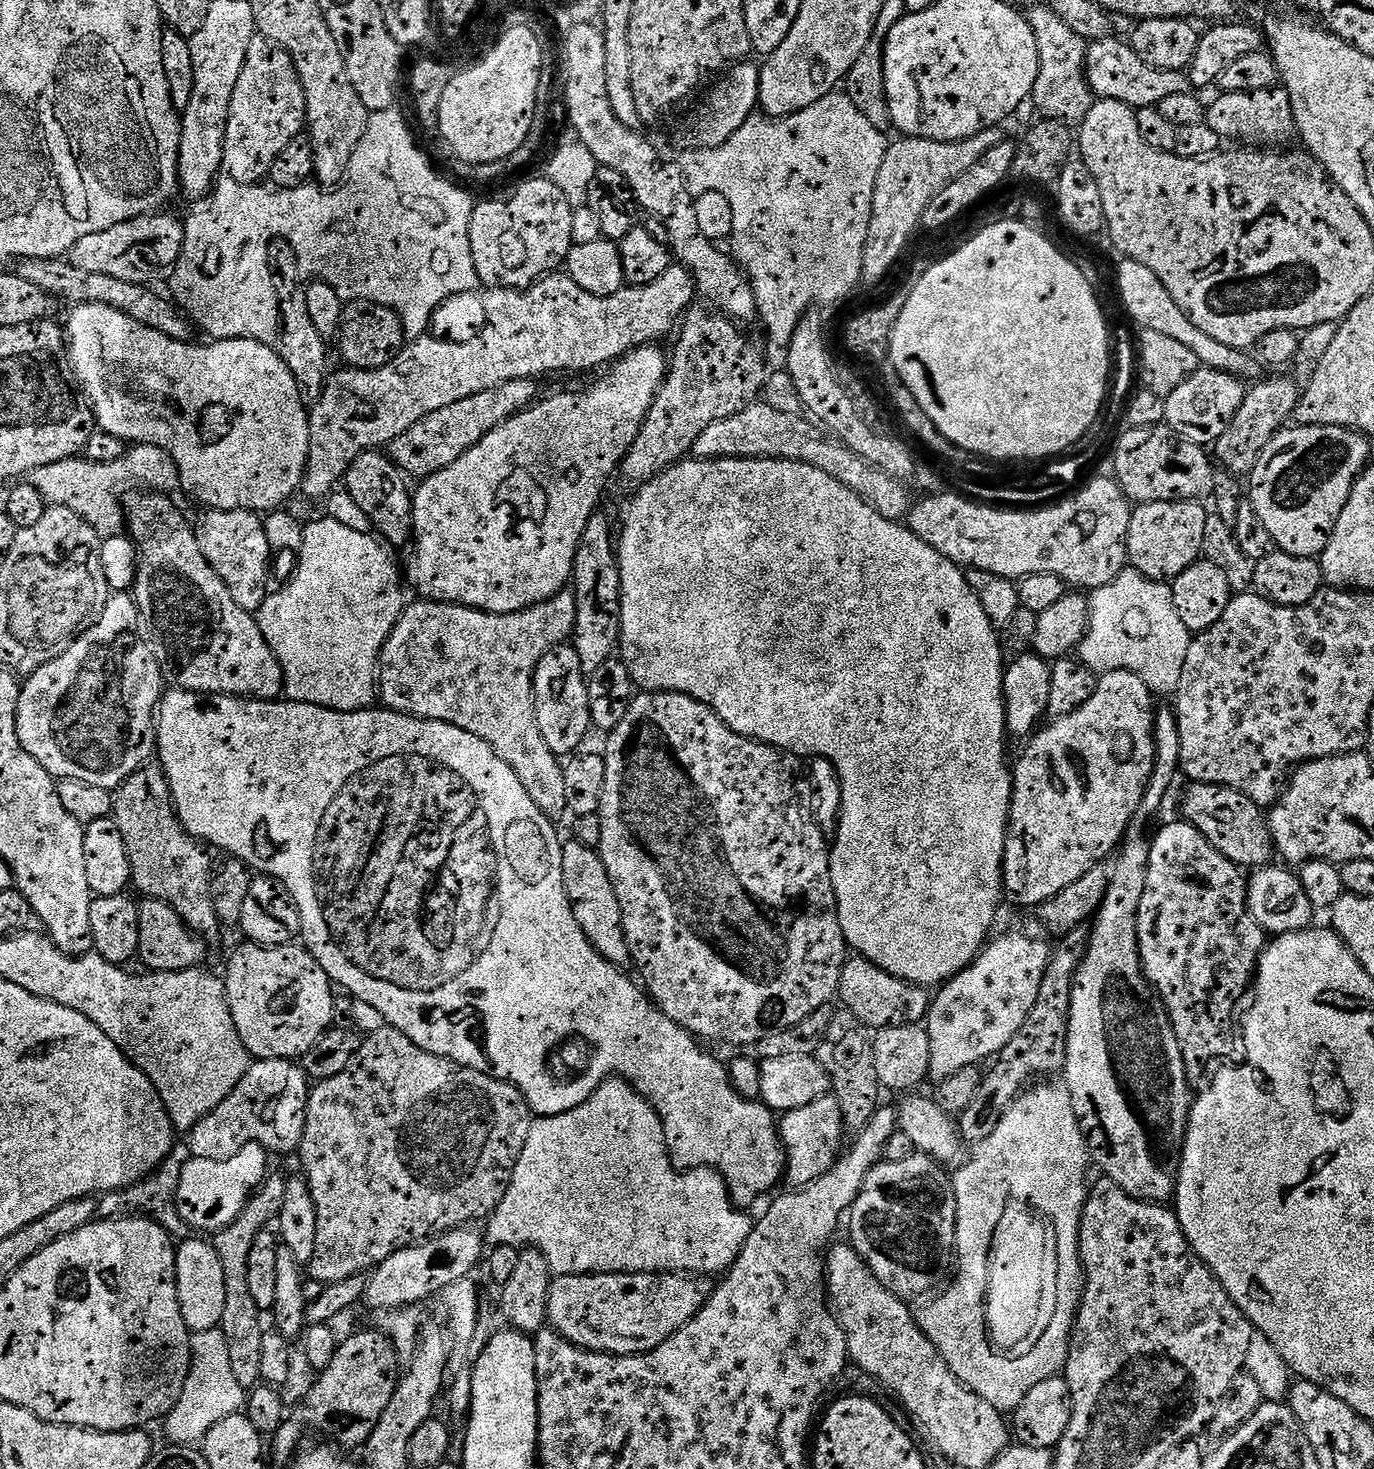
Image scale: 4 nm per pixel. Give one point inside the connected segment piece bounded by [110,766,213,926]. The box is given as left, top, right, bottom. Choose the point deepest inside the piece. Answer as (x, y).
(167, 865)

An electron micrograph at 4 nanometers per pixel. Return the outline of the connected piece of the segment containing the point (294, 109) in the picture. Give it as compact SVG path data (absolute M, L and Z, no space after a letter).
M253 39L242 74L238 74L238 86L234 86L234 98L230 98L223 175L234 184L259 185L267 177L270 166L274 166L274 158L305 131L307 118L306 98L292 59L269 41Z

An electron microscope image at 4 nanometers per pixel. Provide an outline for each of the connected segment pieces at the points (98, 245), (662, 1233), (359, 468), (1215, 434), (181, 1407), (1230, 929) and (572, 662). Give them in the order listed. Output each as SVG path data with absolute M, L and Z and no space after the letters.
M149 214L116 224L112 228L102 230L98 234L90 234L79 240L76 245L68 249L66 260L71 267L86 274L102 274L106 278L121 280L127 284L151 285L151 280L156 280L167 268L172 268L180 260L180 251L184 248L184 228L172 216L164 214Z
M609 1078L601 1084L599 1090L582 1106L557 1116L542 1116L533 1119L530 1134L526 1134L526 1146L514 1166L510 1186L498 1202L491 1216L486 1221L486 1240L492 1248L514 1248L517 1250L535 1249L544 1256L548 1270L557 1276L603 1276L605 1274L691 1274L693 1277L716 1276L727 1273L734 1261L740 1257L746 1238L752 1233L754 1224L742 1216L737 1205L733 1204L728 1194L728 1186L719 1172L710 1168L696 1168L681 1174L672 1167L668 1158L668 1147L664 1141L664 1127L660 1116L652 1109L647 1100L643 1100L628 1084L619 1078Z
M376 450L364 452L359 459L348 467L348 473L344 475L342 481L342 488L348 491L348 496L352 499L349 500L351 507L362 510L362 514L368 519L371 531L385 545L393 544L394 547L400 548L404 544L405 547L412 538L412 496L410 495L410 488L408 492L407 486L404 485L406 483L405 477L401 475L396 465L389 460L389 457L380 455L384 454Z
M1219 370L1199 371L1188 375L1186 382L1182 382L1182 386L1178 386L1178 390L1174 390L1174 394L1170 394L1163 401L1164 420L1173 433L1168 432L1177 441L1188 446L1215 446L1222 434L1226 434L1234 414L1238 414L1246 388L1245 385L1240 385L1243 383L1229 378Z
M215 1328L195 1333L190 1340L190 1363L182 1394L163 1421L169 1438L176 1444L199 1445L204 1435L218 1426L222 1418L237 1415L245 1404L246 1390L238 1386L234 1372L230 1370L230 1356L226 1350L224 1335Z
M1177 822L1174 824L1165 824L1163 827L1159 829L1161 832L1157 834L1157 836L1153 835L1150 840L1150 854L1148 855L1148 869L1146 870L1146 886L1142 890L1142 902L1138 902L1138 926L1136 929L1138 930L1138 950L1140 951L1140 971L1144 973L1144 978L1147 984L1147 987L1150 989L1153 988L1154 991L1160 995L1160 1000L1164 1003L1164 1012L1163 1015L1166 1017L1167 1027L1170 1029L1172 1027L1172 1032L1176 1035L1176 1044L1175 1047L1178 1049L1180 1056L1184 1060L1185 1065L1189 1069L1196 1068L1199 1064L1208 1064L1212 1059L1215 1058L1216 1055L1219 1054L1220 1051L1224 1048L1224 1035L1228 1032L1228 1023L1232 1020L1232 1015L1236 1012L1236 1007L1240 1004L1240 999L1245 999L1246 993L1253 987L1254 977L1256 974L1256 963L1260 960L1260 954L1264 951L1266 947L1266 933L1263 932L1262 929L1252 921L1252 916L1248 912L1248 905L1246 903L1246 888L1242 883L1242 872L1241 869L1237 868L1236 865L1232 864L1225 856L1219 856L1218 853L1212 847L1205 842L1200 834L1196 830L1192 828L1192 825L1187 822Z
M555 648L553 652L545 654L542 662L538 662L536 672L532 675L532 702L542 742L546 742L552 753L557 758L568 758L579 753L580 743L587 738L592 728L592 719L588 701L588 682L585 672L580 668L575 648Z

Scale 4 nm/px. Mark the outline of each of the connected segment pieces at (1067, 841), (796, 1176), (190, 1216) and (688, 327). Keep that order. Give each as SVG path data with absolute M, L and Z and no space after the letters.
M1105 672L1095 681L1090 698L1074 714L1066 718L1055 721L1043 732L1037 731L1035 735L1027 741L1024 753L1020 756L1016 768L1011 773L1012 778L1012 805L1008 811L1008 833L1004 843L1004 873L1002 892L1012 904L1017 904L1020 908L1039 909L1040 905L1046 903L1050 898L1054 898L1068 886L1074 886L1074 882L1081 880L1090 869L1103 865L1104 859L1108 855L1119 849L1123 839L1128 834L1128 827L1132 825L1132 820L1136 816L1136 811L1140 809L1140 803L1144 797L1144 791L1148 785L1148 780L1152 777L1152 767L1156 764L1156 745L1154 741L1154 707L1148 701L1150 697L1149 689L1145 688L1143 680L1138 676L1133 676L1130 672Z
M825 1094L810 1106L783 1113L781 1120L784 1121L779 1121L778 1131L786 1161L786 1180L793 1184L793 1189L806 1188L830 1172L841 1155L840 1143L846 1135L842 1112L835 1096Z
M257 1143L244 1146L228 1160L189 1159L180 1169L177 1180L175 1215L178 1214L182 1223L209 1234L225 1228L237 1220L249 1198L267 1179L268 1159L267 1149Z
M689 311L686 319L679 325L678 335L675 337L676 349L670 352L664 387L654 398L648 416L644 419L644 425L638 430L638 438L634 438L627 456L620 463L618 481L620 480L621 490L628 492L627 494L635 493L637 488L655 480L661 472L685 459L691 453L694 442L702 438L702 430L714 426L714 422L734 418L761 399L766 381L765 349L760 349L754 341L747 340L736 329L739 327L733 326L727 319L715 318L716 320L709 322L708 328L704 328L704 316L696 311Z

